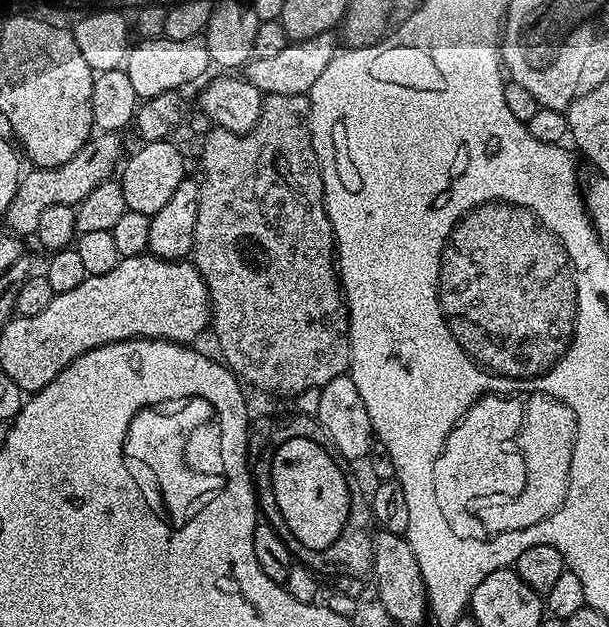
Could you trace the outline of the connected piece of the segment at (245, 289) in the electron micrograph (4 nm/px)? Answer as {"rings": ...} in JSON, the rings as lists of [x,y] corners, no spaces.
{"rings":[[[271,94],[266,97],[259,124],[249,134],[236,134],[220,128],[205,138],[201,146],[201,178],[199,177],[199,200],[191,261],[209,289],[211,307],[211,334],[217,337],[220,357],[242,383],[250,382],[269,394],[305,394],[308,390],[320,391],[335,376],[349,369],[349,310],[345,307],[345,296],[341,293],[341,279],[337,276],[333,229],[325,207],[325,185],[321,165],[309,131],[309,99],[306,95],[283,96]]]}

